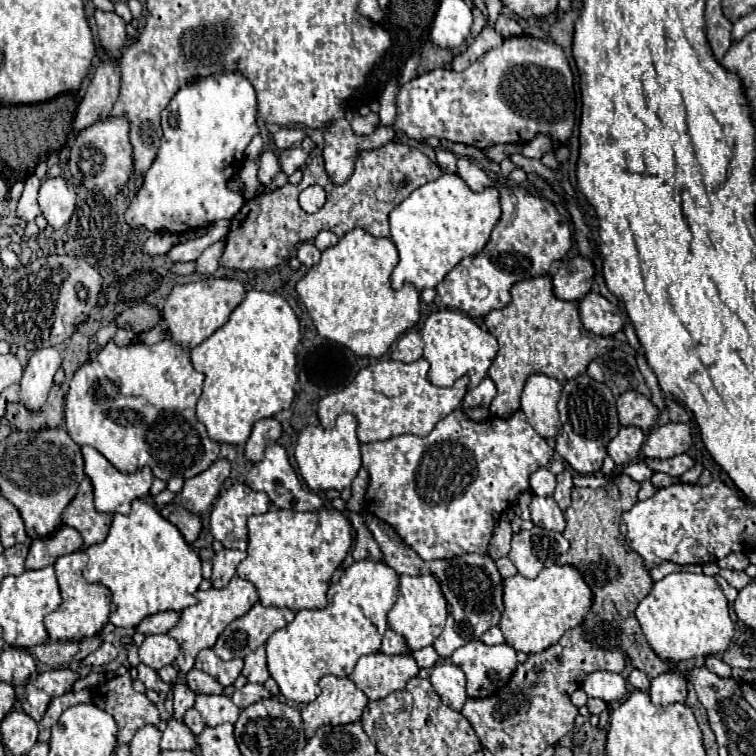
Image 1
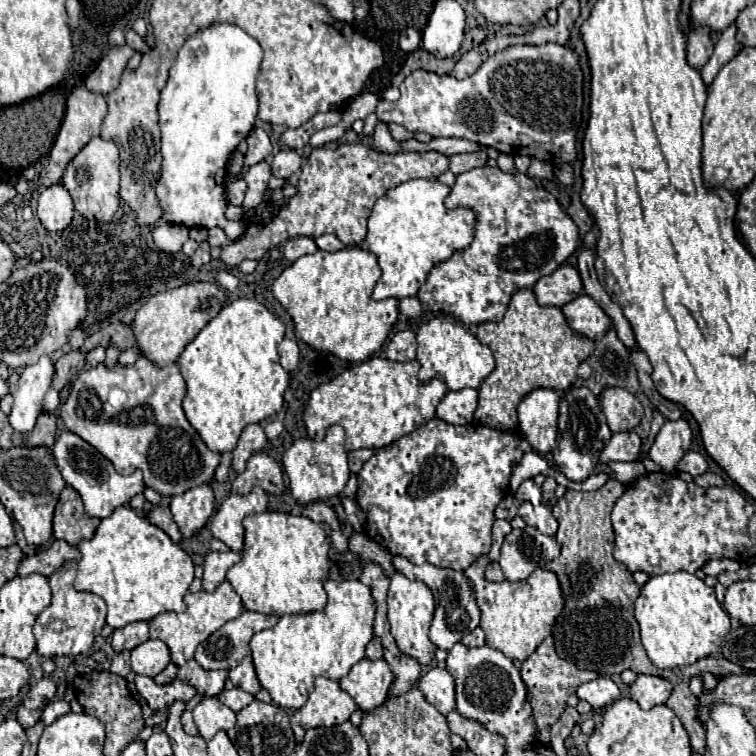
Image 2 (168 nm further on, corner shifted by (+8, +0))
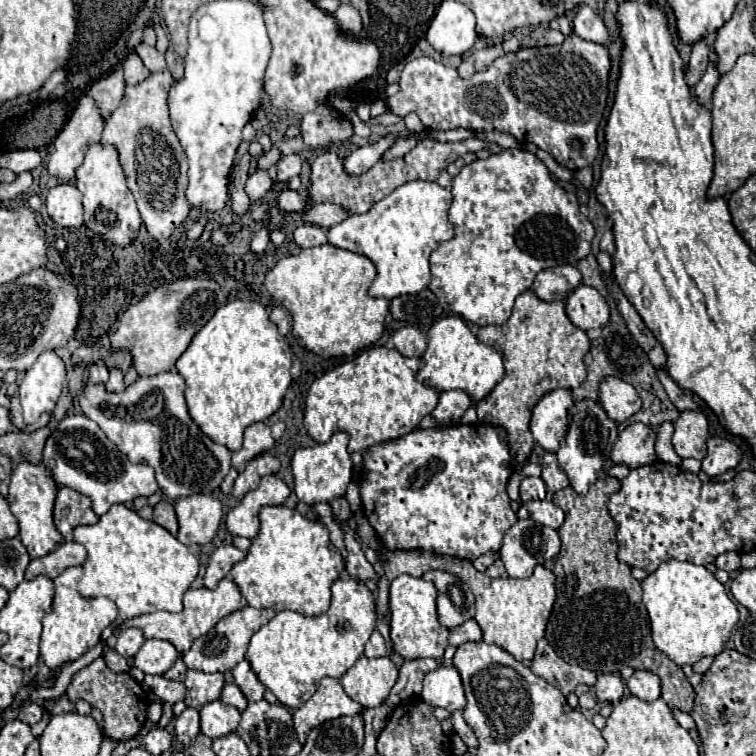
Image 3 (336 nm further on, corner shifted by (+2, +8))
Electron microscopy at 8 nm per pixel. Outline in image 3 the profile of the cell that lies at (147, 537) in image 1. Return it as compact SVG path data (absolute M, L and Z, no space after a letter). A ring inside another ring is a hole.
M116 503L96 525L74 529L74 539L88 551L84 577L78 583L82 597L108 597L118 607L118 621L128 621L158 609L180 613L182 597L198 575L198 557L162 525L142 519L134 509Z

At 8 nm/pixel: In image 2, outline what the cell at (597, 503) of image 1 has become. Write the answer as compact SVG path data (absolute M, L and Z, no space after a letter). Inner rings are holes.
M608 479L604 487L600 487L598 491L566 491L562 499L556 501L552 513L558 521L558 533L556 533L556 541L562 547L560 557L552 559L546 569L554 571L560 587L562 587L562 595L564 595L564 609L556 619L556 625L552 627L552 639L556 645L556 653L560 653L562 659L574 663L578 669L592 669L598 675L614 675L614 673L622 673L624 669L630 669L634 673L644 673L644 675L658 675L666 681L672 683L672 695L666 701L666 707L670 707L676 717L682 721L684 729L688 731L690 737L690 745L696 753L704 753L706 747L706 733L702 723L696 719L698 713L698 699L690 693L688 683L694 675L698 673L711 672L715 676L724 677L728 673L746 673L740 665L730 663L724 657L704 657L698 659L694 665L686 665L686 667L674 667L674 669L658 669L646 655L642 643L640 643L640 633L638 633L638 623L634 619L634 601L640 595L640 587L634 583L632 573L626 569L624 563L618 563L612 557L612 549L614 549L614 531L612 531L612 523L610 523L610 513L614 503L620 499L620 495L624 493L624 485L616 479Z

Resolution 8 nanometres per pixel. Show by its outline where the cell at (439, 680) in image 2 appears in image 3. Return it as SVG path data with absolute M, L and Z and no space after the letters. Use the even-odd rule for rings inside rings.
M438 667L424 677L422 699L434 707L444 707L450 713L466 707L466 697L462 689L460 675L454 667Z

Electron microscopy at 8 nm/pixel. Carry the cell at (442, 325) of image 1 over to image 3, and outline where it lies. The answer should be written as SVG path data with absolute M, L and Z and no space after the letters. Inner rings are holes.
M450 315L436 321L428 329L426 341L428 349L424 353L424 367L416 373L416 379L420 383L426 383L438 391L462 389L474 399L474 403L478 403L504 377L502 355L494 347L478 341L476 335L472 335L468 325L464 323L464 319L458 315Z

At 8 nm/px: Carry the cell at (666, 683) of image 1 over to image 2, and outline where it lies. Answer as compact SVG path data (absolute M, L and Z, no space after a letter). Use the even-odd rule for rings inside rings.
M638 675L638 679L630 685L630 697L644 709L652 709L654 705L666 703L672 693L672 685L660 677Z

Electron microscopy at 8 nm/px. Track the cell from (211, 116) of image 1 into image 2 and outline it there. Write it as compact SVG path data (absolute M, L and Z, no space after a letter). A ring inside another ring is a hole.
M216 23L208 25L186 39L182 45L174 67L170 69L170 79L162 89L158 103L160 131L162 131L162 171L156 185L156 195L164 209L164 221L184 225L184 227L220 227L227 237L235 241L246 229L243 221L231 221L224 217L228 201L224 197L226 185L226 165L234 149L246 135L254 129L258 99L256 99L256 77L262 63L262 47L254 37L250 37L236 23Z

